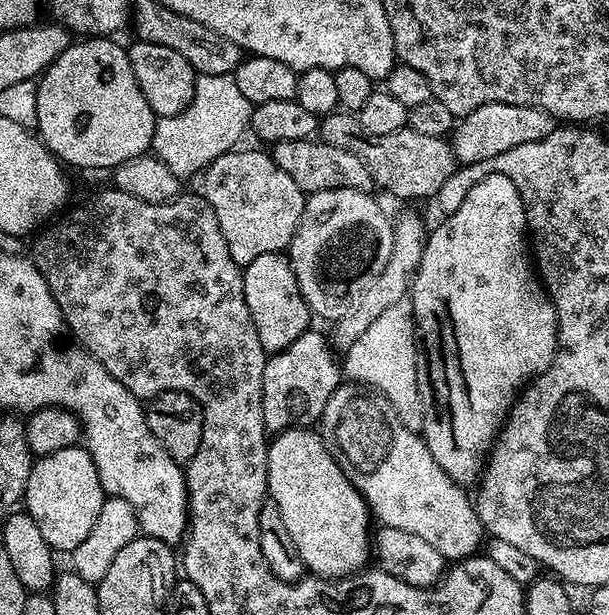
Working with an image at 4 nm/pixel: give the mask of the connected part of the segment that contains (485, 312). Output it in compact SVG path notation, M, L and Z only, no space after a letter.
M500 173L485 175L485 179L481 179L481 183L477 183L473 191L469 191L469 195L465 195L465 203L461 203L457 211L446 214L442 220L443 222L436 229L432 228L427 234L425 251L421 255L419 269L415 273L414 282L409 290L415 312L417 383L423 404L421 436L426 441L433 459L437 459L441 471L445 471L445 475L449 475L449 479L453 479L459 485L471 487L480 480L491 452L491 446L495 444L495 439L499 436L499 431L503 428L503 422L507 420L507 414L510 413L511 406L515 404L516 397L519 396L524 386L534 381L553 363L555 349L559 346L559 324L557 323L557 311L553 307L551 298L547 296L547 290L543 288L542 280L537 276L533 257L529 252L527 216L521 195L517 187L513 187L513 179Z

